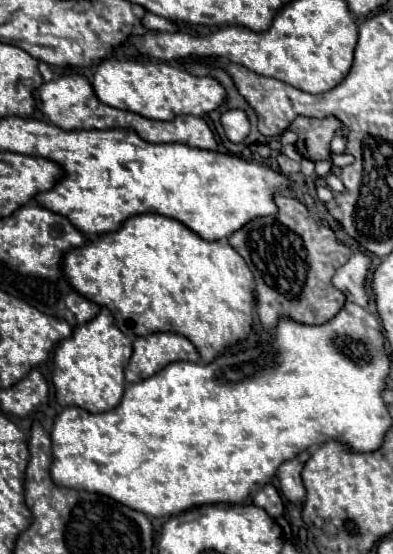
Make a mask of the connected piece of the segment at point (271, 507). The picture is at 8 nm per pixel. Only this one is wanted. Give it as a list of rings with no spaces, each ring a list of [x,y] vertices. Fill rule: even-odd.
[[[265,484],[263,488],[259,488],[255,492],[255,496],[253,496],[253,504],[265,508],[271,518],[279,518],[283,514],[283,510],[285,510],[281,494],[277,492],[277,488],[273,484]]]

